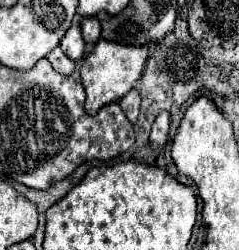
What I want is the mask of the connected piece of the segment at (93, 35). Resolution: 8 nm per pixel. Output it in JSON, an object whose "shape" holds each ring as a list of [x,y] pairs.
{"shape":[[[85,16],[85,18],[81,18],[81,34],[83,34],[83,40],[85,40],[85,42],[95,44],[95,42],[101,38],[99,20],[97,20],[95,16]]]}

